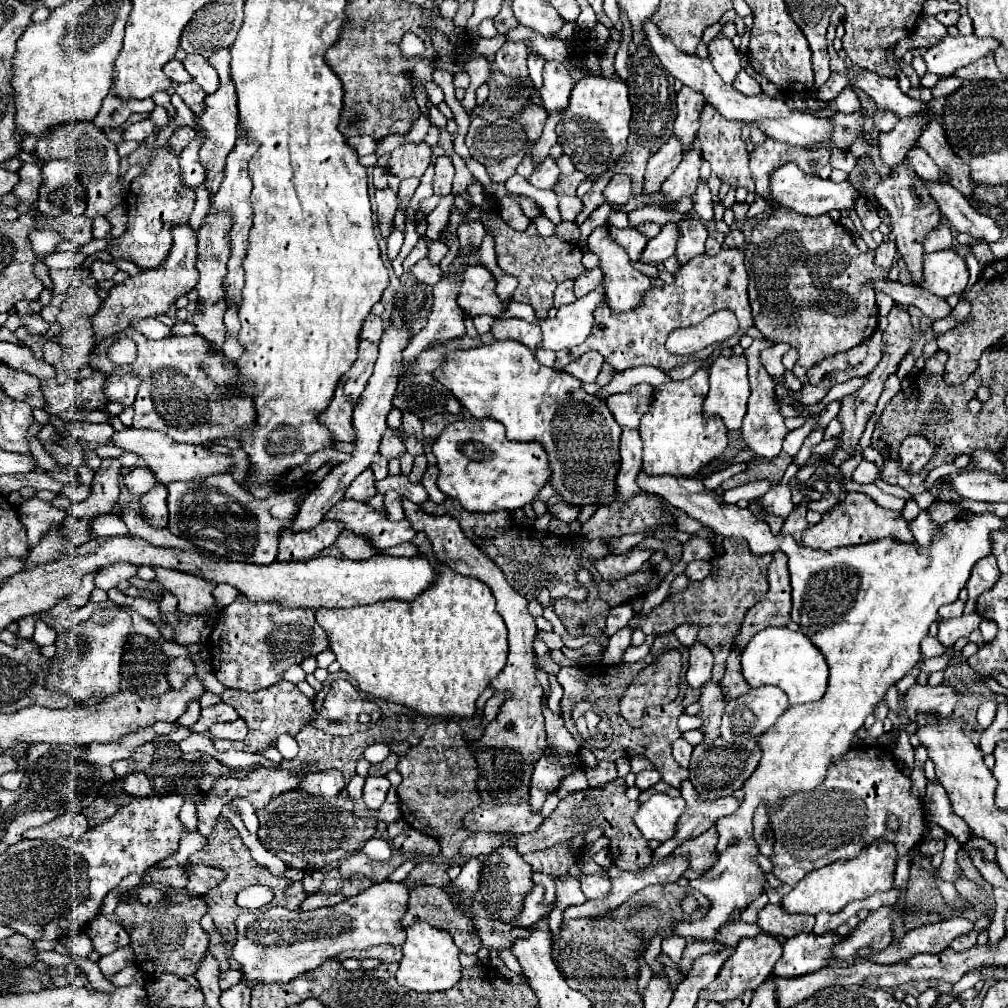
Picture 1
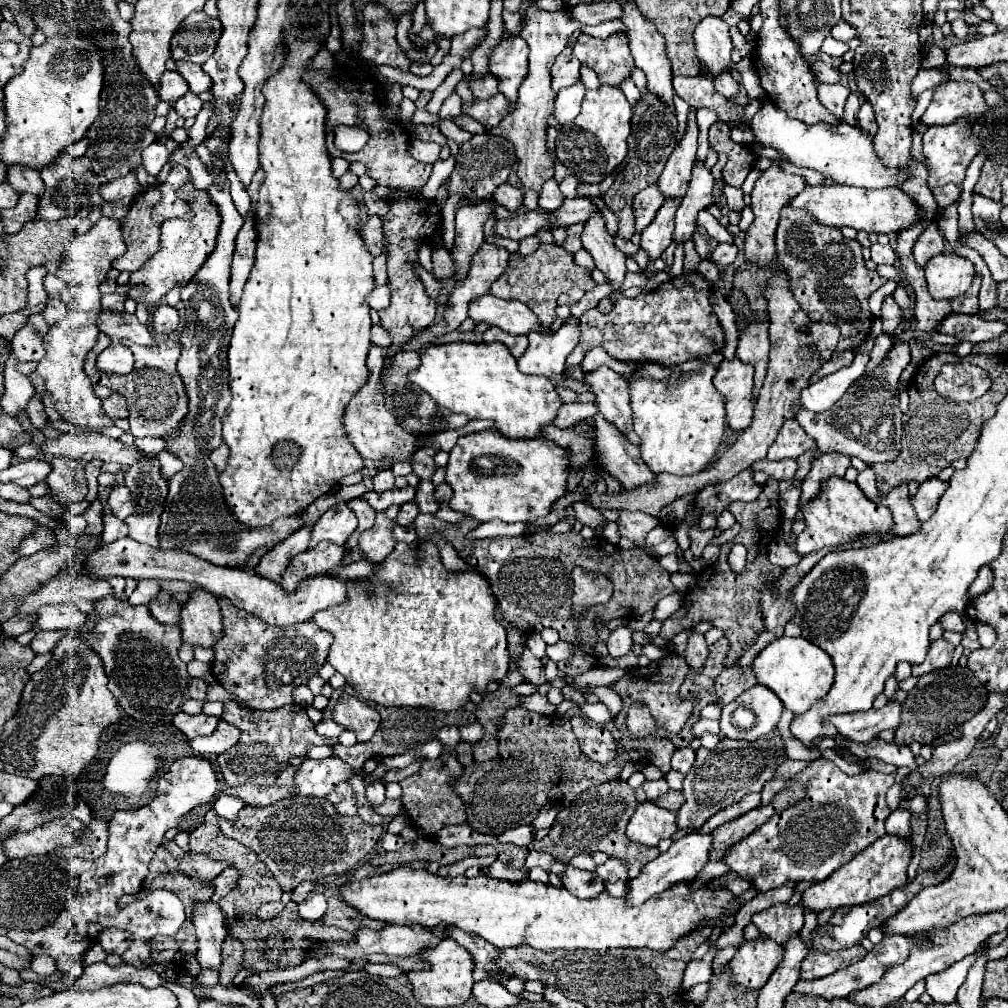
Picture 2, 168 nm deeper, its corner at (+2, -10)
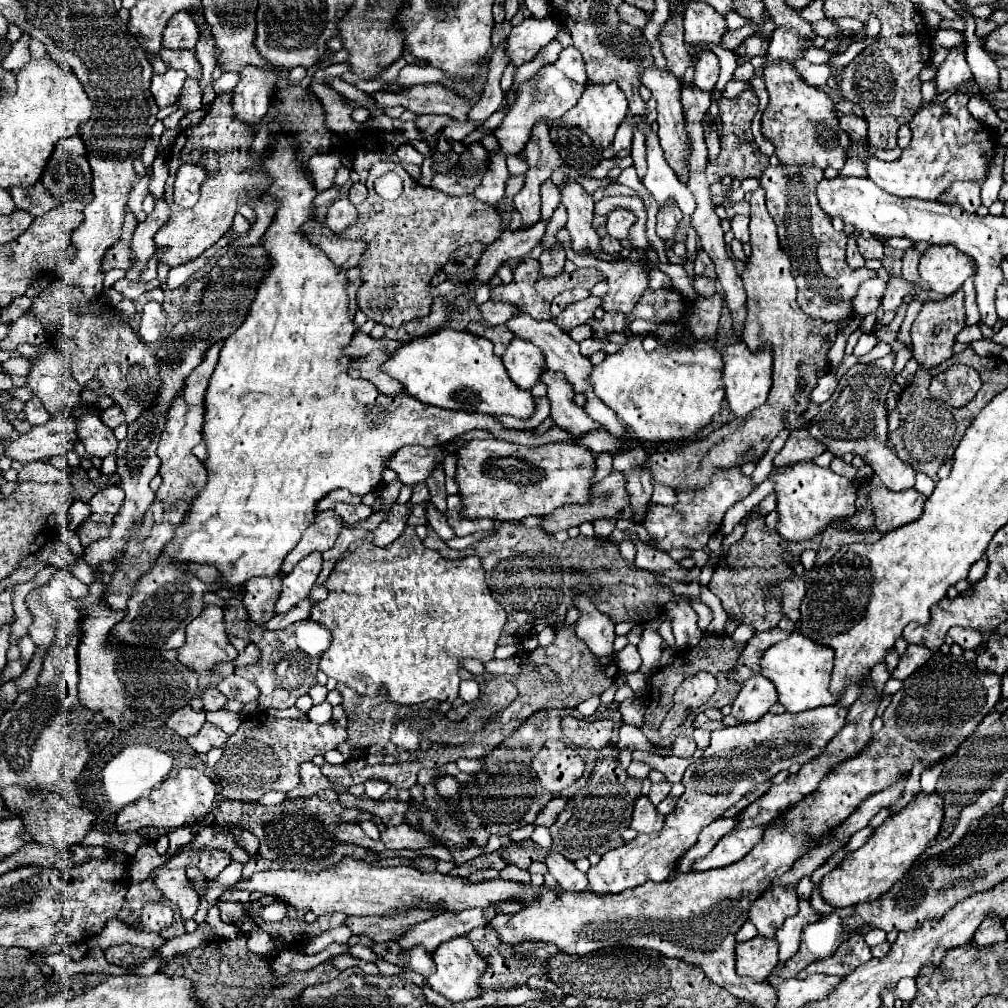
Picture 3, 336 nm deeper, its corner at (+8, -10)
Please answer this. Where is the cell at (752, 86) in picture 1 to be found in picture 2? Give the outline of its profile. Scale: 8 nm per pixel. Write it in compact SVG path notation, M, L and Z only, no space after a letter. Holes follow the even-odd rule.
M722 71L720 75L716 75L712 79L712 83L714 83L714 89L724 97L732 97L738 93L738 83L732 79L732 75L728 71Z

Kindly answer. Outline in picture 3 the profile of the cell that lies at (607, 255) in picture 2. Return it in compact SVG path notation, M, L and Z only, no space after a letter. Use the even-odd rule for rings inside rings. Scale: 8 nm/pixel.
M566 179L566 187L562 189L562 203L568 211L568 223L566 229L572 237L572 249L574 253L582 255L588 251L588 255L602 253L600 247L600 235L592 227L594 219L594 199L572 179Z

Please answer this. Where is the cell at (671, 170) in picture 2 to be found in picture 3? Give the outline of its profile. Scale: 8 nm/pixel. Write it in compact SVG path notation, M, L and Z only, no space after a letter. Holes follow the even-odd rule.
M668 199L664 207L658 209L658 223L656 223L656 233L660 239L670 239L676 233L676 225L682 219L682 211L678 209L674 199Z

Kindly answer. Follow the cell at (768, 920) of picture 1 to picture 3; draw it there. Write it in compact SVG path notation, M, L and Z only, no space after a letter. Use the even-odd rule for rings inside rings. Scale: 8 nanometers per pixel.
M770 887L750 907L750 921L758 933L772 939L788 917L798 913L798 897L794 887Z

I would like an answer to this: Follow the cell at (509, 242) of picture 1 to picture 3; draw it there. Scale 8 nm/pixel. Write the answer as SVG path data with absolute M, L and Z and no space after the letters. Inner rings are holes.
M528 257L528 259L520 261L520 265L514 269L514 279L508 285L500 285L500 287L490 289L490 299L492 301L506 301L506 303L512 303L516 307L522 307L522 311L530 313L538 321L550 321L552 319L550 317L550 303L558 293L562 293L566 289L574 289L574 287L584 287L590 291L602 279L604 279L604 275L598 269L576 269L574 273L562 271L554 279L542 279L540 261Z

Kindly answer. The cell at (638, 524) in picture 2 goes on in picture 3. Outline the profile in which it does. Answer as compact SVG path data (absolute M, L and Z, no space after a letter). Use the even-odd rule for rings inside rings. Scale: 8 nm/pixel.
M636 539L632 543L636 547L636 559L634 559L636 567L642 567L642 569L652 571L652 573L666 575L666 577L670 577L674 581L686 581L686 573L688 571L684 567L680 567L674 559L670 559L668 553L650 547L642 539Z

